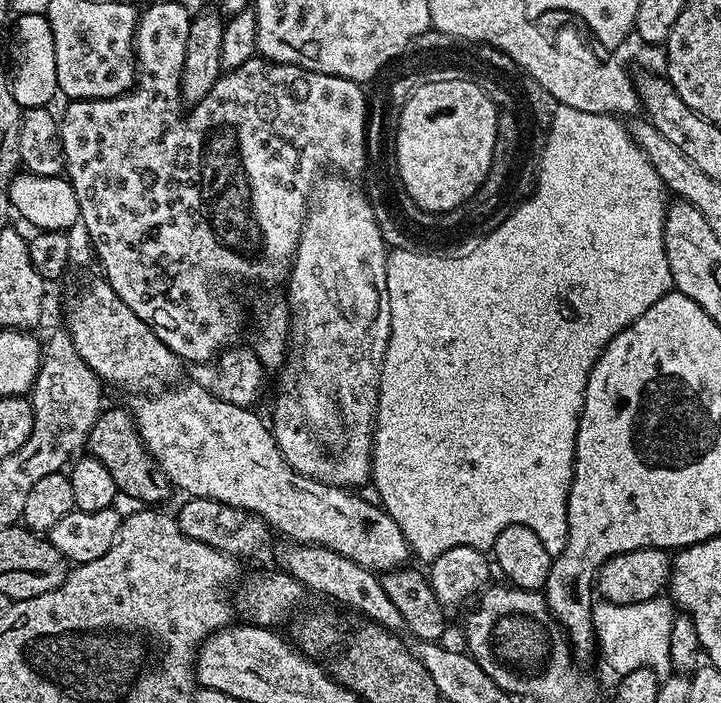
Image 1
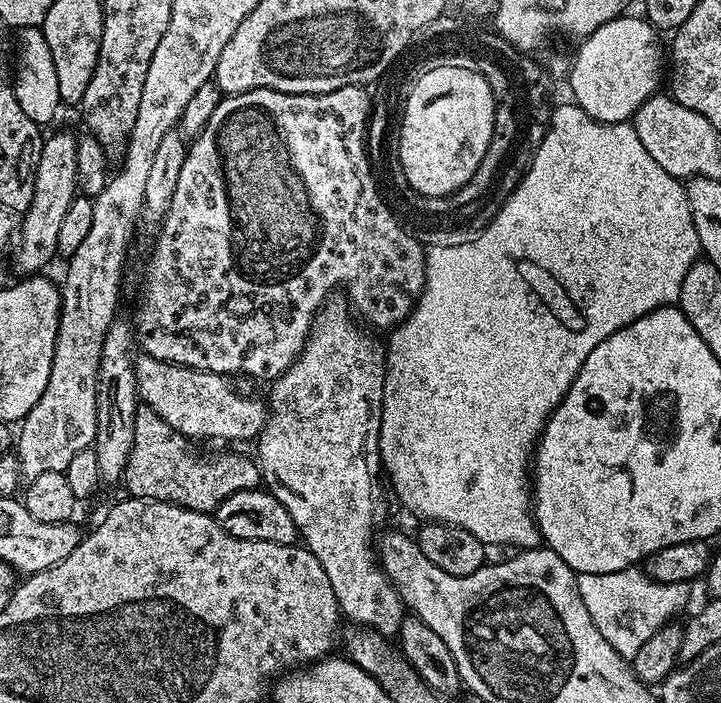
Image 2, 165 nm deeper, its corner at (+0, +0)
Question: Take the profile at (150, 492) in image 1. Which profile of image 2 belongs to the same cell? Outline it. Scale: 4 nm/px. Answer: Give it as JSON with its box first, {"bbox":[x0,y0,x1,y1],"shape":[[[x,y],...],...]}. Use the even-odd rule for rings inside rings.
{"bbox":[122,403,261,514],"shape":[[[141,403],[134,414],[134,436],[122,477],[122,484],[128,487],[127,495],[212,514],[230,494],[261,487],[260,466],[253,457],[251,460],[240,452],[212,452],[209,456],[199,456],[188,444],[191,444],[189,437],[174,430],[170,422],[158,418],[149,404]]]}

